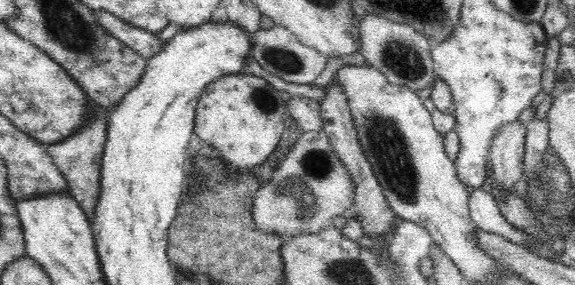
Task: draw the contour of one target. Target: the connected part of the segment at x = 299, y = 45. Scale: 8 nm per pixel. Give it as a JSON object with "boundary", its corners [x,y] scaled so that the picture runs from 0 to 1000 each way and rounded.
{"boundary":[[[477,88],[470,102],[452,102],[437,123],[437,140],[440,161],[433,200],[440,200],[463,249],[494,284],[541,295],[567,235],[570,200],[525,151],[499,95]]]}

